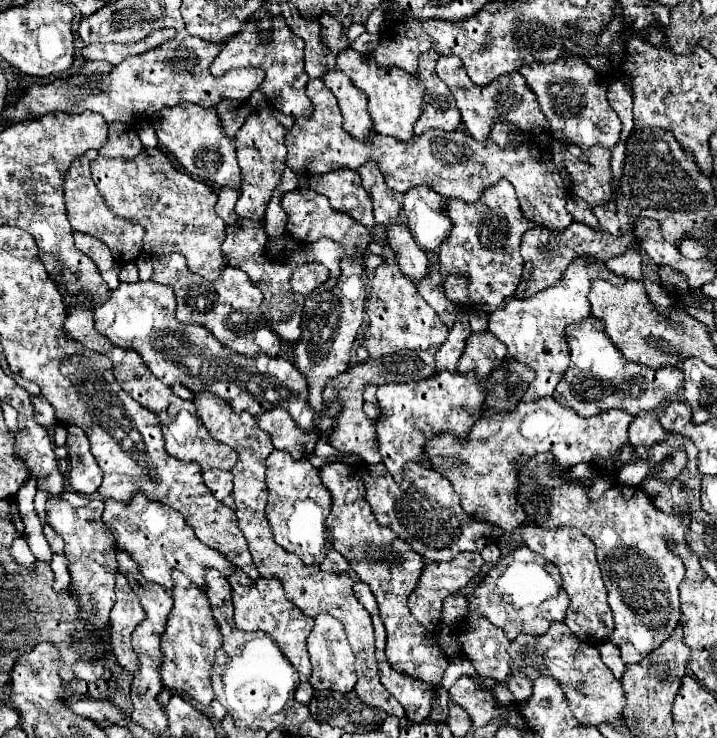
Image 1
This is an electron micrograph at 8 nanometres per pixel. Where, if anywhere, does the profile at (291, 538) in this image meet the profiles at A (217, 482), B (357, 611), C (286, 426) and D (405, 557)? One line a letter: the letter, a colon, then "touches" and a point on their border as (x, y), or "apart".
A: apart
B: touches (269, 522)
C: touches (289, 453)
D: touches (331, 503)

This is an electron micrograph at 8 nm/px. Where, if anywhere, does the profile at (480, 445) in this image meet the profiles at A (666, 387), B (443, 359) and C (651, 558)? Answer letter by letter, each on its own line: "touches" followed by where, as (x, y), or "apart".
A: touches (592, 415)
B: apart
C: touches (523, 466)

